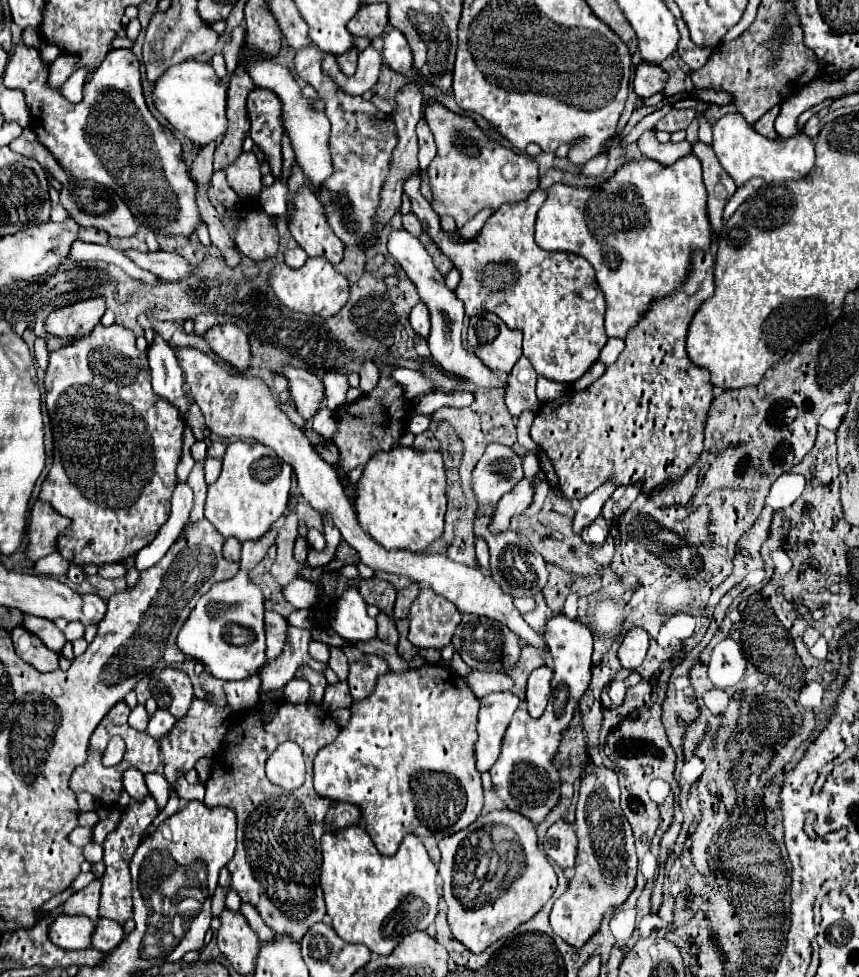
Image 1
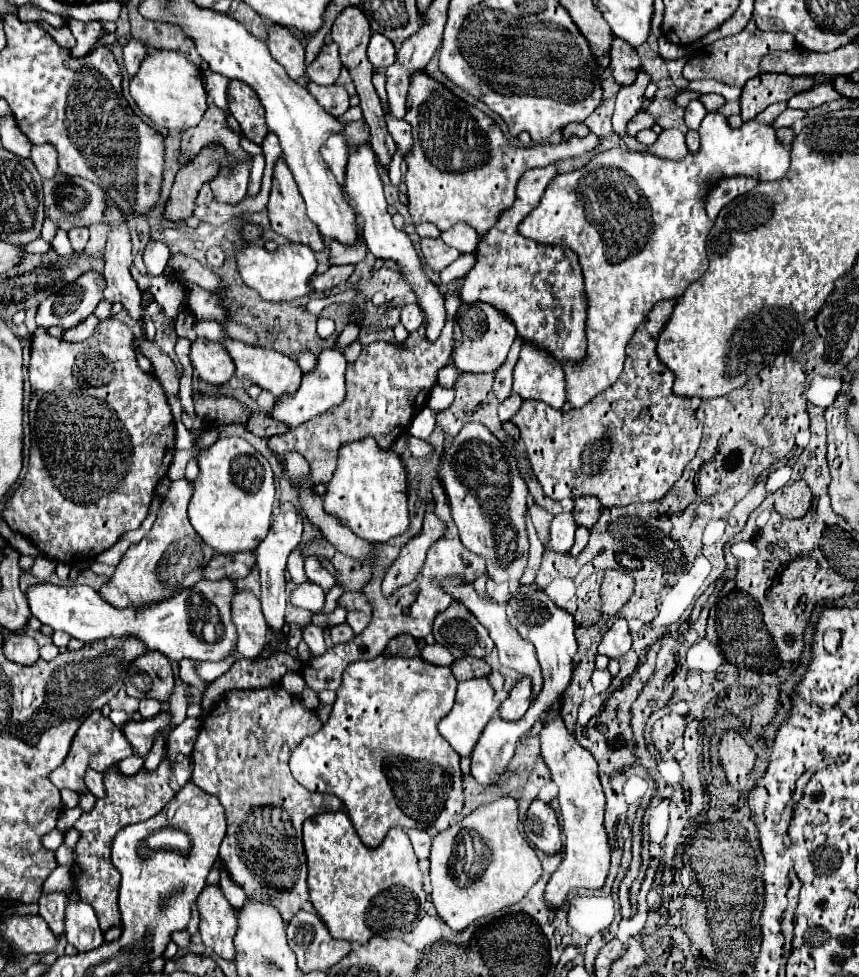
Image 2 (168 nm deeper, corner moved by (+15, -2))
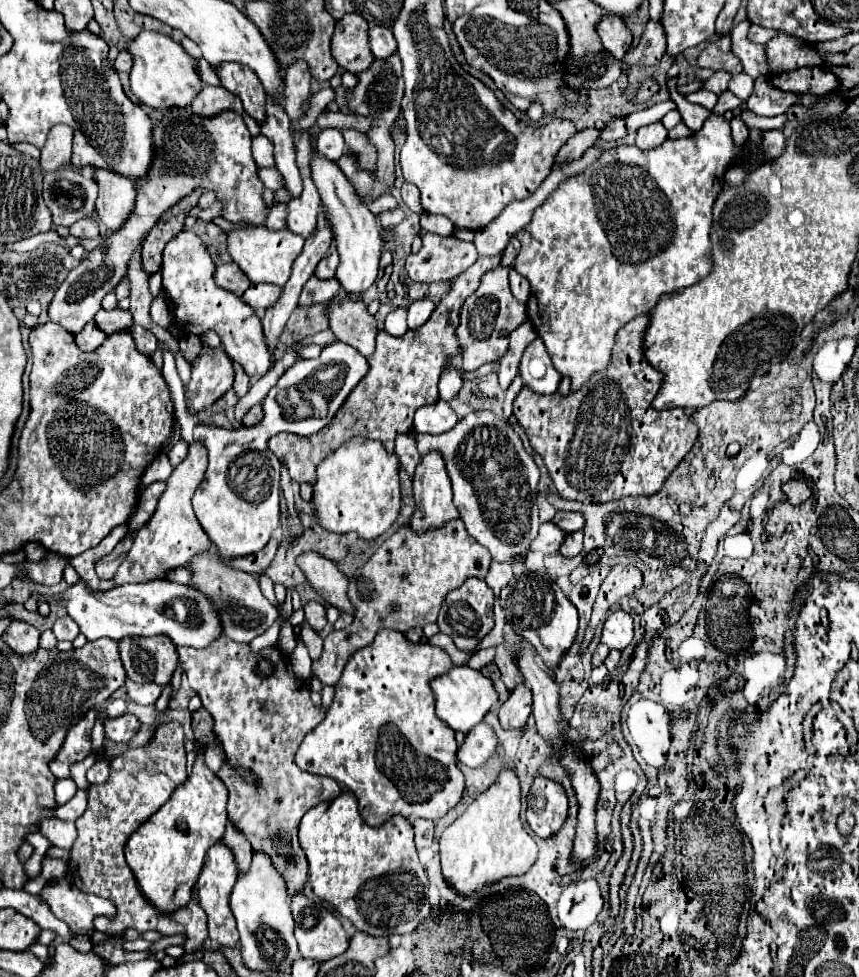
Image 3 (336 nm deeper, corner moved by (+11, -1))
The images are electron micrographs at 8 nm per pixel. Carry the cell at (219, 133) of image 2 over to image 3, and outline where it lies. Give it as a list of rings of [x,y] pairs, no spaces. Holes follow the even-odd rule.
[[[208,85],[200,91],[200,95],[192,101],[190,107],[194,113],[204,117],[212,117],[222,111],[238,111],[238,113],[244,111],[238,95],[232,95],[224,87],[208,87]]]

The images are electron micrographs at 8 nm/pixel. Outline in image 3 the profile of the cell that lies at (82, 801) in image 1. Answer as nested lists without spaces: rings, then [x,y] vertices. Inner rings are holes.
[[[58,779],[56,781],[56,803],[58,807],[64,805],[74,797],[76,793],[76,783],[72,779]]]

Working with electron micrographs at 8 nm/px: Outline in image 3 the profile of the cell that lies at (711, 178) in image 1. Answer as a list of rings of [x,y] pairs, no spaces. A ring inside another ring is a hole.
[[[677,76],[670,78],[667,85],[670,98],[678,103],[678,111],[680,111],[680,115],[682,115],[682,121],[692,129],[692,133],[696,133],[696,131],[704,125],[704,121],[708,119],[708,115],[710,115],[712,111],[708,111],[706,107],[700,107],[700,105],[694,105],[694,103],[686,101],[684,95],[677,91]]]

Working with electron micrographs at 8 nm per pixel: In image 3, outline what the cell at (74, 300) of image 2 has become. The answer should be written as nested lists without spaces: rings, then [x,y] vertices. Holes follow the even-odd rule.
[[[174,107],[164,111],[164,117],[152,129],[154,161],[144,179],[136,179],[136,207],[128,215],[128,223],[120,231],[104,237],[104,243],[90,251],[66,281],[58,287],[50,303],[50,319],[72,333],[80,333],[88,321],[102,309],[102,297],[120,283],[128,273],[128,263],[136,247],[146,239],[160,215],[190,195],[194,189],[216,193],[222,205],[222,217],[230,223],[264,223],[268,205],[262,199],[264,183],[258,177],[258,165],[250,151],[250,131],[236,111],[222,111],[214,119],[200,119],[190,107]]]

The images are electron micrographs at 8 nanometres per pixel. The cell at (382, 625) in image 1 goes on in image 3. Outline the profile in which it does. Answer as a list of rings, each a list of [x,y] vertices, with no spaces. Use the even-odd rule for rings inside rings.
[[[306,551],[304,555],[296,557],[296,563],[300,563],[300,569],[304,569],[308,583],[324,601],[340,611],[354,611],[352,603],[348,601],[348,579],[336,569],[330,559],[324,559],[314,551]]]

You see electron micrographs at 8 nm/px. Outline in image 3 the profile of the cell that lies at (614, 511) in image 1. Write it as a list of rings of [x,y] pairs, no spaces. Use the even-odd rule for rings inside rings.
[[[558,511],[552,519],[552,523],[556,523],[562,531],[566,533],[574,533],[580,531],[584,525],[584,517],[580,513],[566,513],[566,511]]]

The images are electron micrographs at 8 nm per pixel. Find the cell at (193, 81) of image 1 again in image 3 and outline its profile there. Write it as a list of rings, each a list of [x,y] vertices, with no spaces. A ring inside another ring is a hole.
[[[142,31],[136,39],[132,39],[128,51],[134,59],[130,71],[132,93],[140,99],[140,103],[152,109],[164,111],[168,107],[188,107],[204,87],[198,77],[194,59],[182,49],[180,43],[172,41],[168,35],[156,31]]]

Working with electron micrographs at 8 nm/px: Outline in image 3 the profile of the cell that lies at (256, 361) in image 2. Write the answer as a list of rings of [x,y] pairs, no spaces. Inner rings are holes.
[[[180,231],[166,245],[162,263],[162,287],[172,303],[174,321],[178,321],[178,325],[186,333],[194,335],[204,335],[206,331],[218,333],[218,337],[222,339],[222,347],[230,355],[230,359],[240,363],[250,377],[254,379],[262,377],[268,369],[272,369],[272,357],[262,333],[260,317],[238,295],[232,295],[232,291],[216,287],[212,279],[214,271],[216,271],[214,259],[206,251],[206,245],[200,241],[200,237],[194,235],[192,231]]]

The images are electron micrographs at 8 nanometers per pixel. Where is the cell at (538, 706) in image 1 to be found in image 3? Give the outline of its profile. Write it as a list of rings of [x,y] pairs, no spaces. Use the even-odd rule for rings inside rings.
[[[526,683],[516,685],[508,701],[498,709],[498,719],[502,729],[520,729],[526,725],[532,713],[532,693]]]

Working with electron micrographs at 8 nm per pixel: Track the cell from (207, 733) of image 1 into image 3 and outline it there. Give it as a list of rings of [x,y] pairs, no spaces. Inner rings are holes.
[[[126,713],[126,715],[122,715],[122,717],[106,719],[106,721],[104,721],[104,735],[106,735],[110,741],[122,743],[122,741],[130,741],[132,735],[138,731],[138,727],[140,727],[140,721],[136,719],[136,715]]]

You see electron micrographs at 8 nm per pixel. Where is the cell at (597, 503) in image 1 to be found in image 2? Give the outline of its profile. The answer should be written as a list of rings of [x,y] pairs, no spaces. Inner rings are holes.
[[[572,512],[558,514],[552,520],[550,544],[546,548],[556,550],[556,552],[568,552],[574,544],[574,530],[576,530],[576,522],[572,520]]]

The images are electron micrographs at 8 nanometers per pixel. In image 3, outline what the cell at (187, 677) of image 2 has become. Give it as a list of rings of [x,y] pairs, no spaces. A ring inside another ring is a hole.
[[[220,635],[212,647],[178,647],[178,655],[190,687],[214,717],[214,735],[228,757],[228,763],[218,771],[230,793],[228,817],[246,833],[254,851],[272,857],[276,869],[288,883],[288,895],[302,893],[308,879],[308,863],[298,843],[300,819],[314,805],[332,801],[342,793],[334,779],[300,771],[294,761],[304,735],[324,719],[324,709],[310,701],[308,683],[296,679],[288,657],[278,647],[252,653],[248,643],[236,643]],[[262,659],[270,661],[274,669],[268,677],[258,675],[258,663]],[[236,767],[252,769],[260,777],[260,785],[248,785],[236,773]]]

